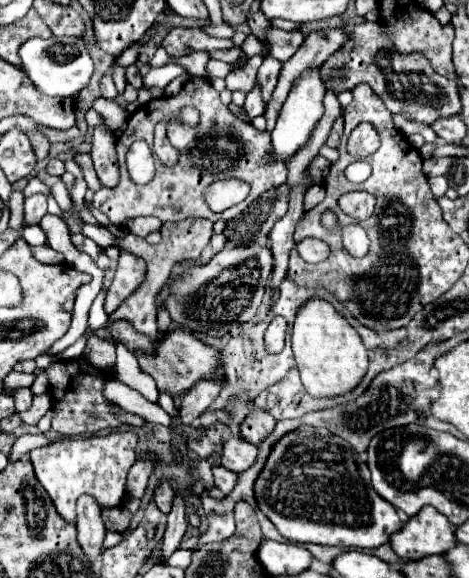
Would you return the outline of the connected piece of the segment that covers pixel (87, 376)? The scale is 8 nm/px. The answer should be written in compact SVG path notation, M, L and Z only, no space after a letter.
M84 356L76 360L62 360L46 368L48 372L48 384L50 384L50 396L52 396L52 430L62 436L80 436L80 434L94 434L104 428L118 428L122 424L132 426L146 426L146 420L142 416L130 414L122 408L118 408L114 402L106 400L102 390L108 378L112 378L110 372L100 370L92 366Z

